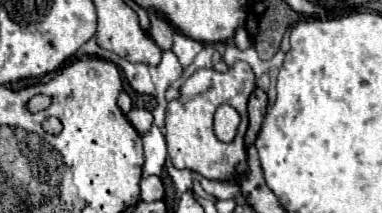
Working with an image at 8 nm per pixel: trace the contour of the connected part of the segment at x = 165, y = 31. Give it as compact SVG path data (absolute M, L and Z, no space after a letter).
M150 16L150 36L162 50L172 50L172 38L174 38L174 28L172 24L162 18L162 16Z

